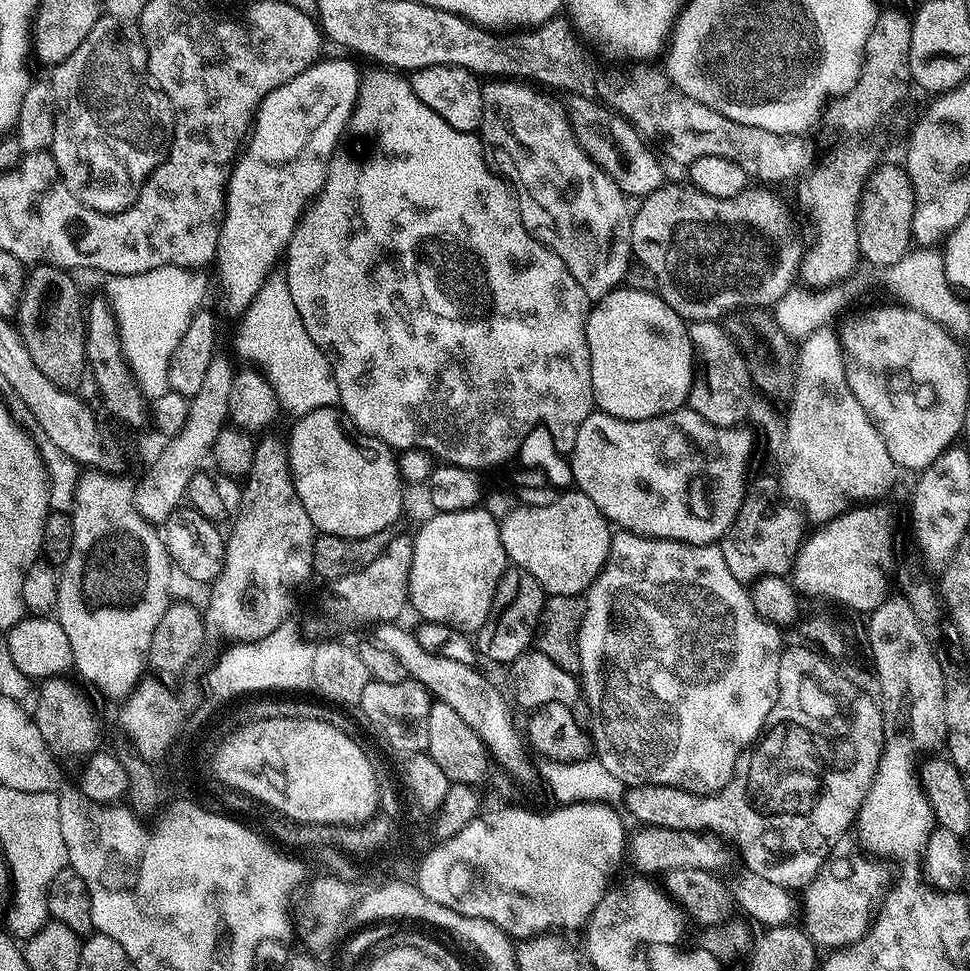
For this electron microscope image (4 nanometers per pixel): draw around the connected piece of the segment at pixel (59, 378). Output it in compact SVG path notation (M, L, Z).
M54 264L35 265L27 273L24 282L24 295L20 301L18 309L18 317L20 316L20 324L18 323L18 331L20 337L24 339L26 350L30 350L30 358L34 358L34 366L38 366L38 370L42 370L42 374L46 374L46 378L50 378L50 382L54 382L60 388L65 390L79 389L79 384L83 382L84 376L86 380L86 300L80 297L80 288L76 285L76 280L71 271L57 268Z

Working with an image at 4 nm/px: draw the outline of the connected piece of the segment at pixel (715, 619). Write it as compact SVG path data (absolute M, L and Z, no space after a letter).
M617 531L612 538L610 554L598 578L588 587L586 607L578 636L580 650L579 683L582 696L588 700L592 711L590 735L594 745L594 756L603 766L621 780L625 786L633 784L661 784L674 786L699 796L716 792L734 774L736 759L755 744L764 730L770 710L778 698L778 662L782 651L781 629L766 622L754 610L751 591L730 574L726 558L722 558L719 543L683 544L677 540L654 540L651 536L635 536L632 532Z

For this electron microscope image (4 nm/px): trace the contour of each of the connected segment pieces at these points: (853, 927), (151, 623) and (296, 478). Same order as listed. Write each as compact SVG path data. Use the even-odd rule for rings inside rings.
M836 846L831 849L830 859L803 889L804 912L808 915L808 937L821 949L839 950L858 942L872 927L874 913L872 896L852 896L852 872L858 860L848 848Z
M88 470L81 475L78 481L78 491L70 509L70 515L74 522L74 550L70 550L70 558L66 558L66 562L58 572L58 602L56 603L54 616L55 619L60 621L62 629L66 630L66 635L70 638L75 671L80 671L102 695L109 696L110 699L116 700L115 702L123 702L135 691L137 684L145 675L150 638L154 638L154 630L170 603L168 583L171 582L172 576L174 577L174 565L168 559L168 549L164 547L163 535L149 521L144 520L136 513L136 504L132 500L133 485L131 483L119 484L118 481L112 479L116 478L111 478L98 470Z
M339 407L319 408L313 412L306 413L295 421L297 424L292 430L292 438L288 440L288 468L292 471L292 481L296 487L298 498L302 506L306 506L306 514L310 514L310 522L317 533L326 536L345 536L346 538L362 538L370 534L378 534L382 530L392 528L395 520L399 518L400 511L404 508L404 488L405 481L400 478L400 465L393 449L387 444L383 444L378 438L368 436L361 432L359 428L353 428L348 417L344 415Z

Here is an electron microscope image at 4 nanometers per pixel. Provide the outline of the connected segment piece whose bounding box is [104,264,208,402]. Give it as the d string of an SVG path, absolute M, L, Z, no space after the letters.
M168 264L140 275L111 276L106 280L104 292L120 326L123 353L139 388L149 401L155 402L171 391L169 366L191 319L205 305L203 302L208 292L206 275L202 270Z

